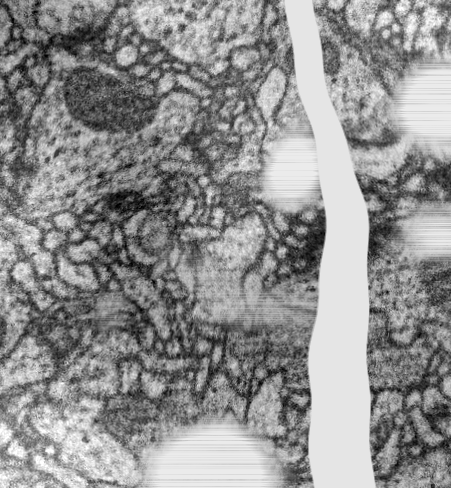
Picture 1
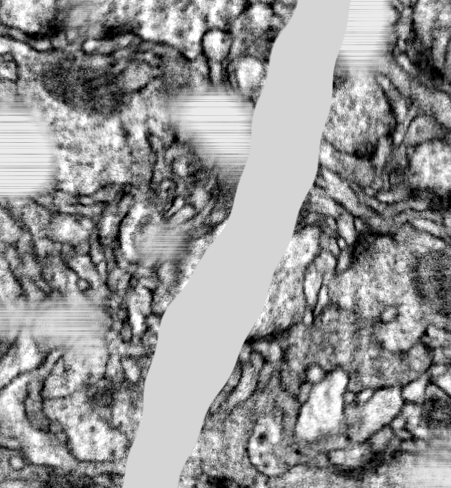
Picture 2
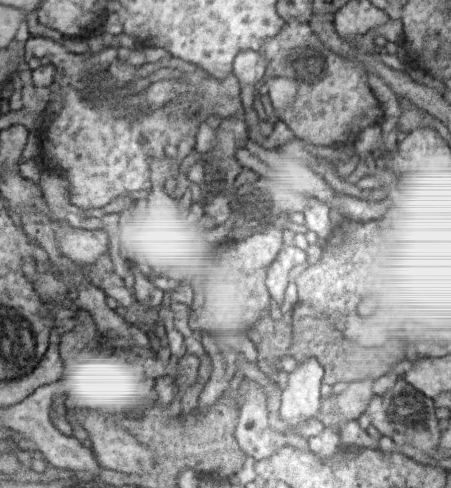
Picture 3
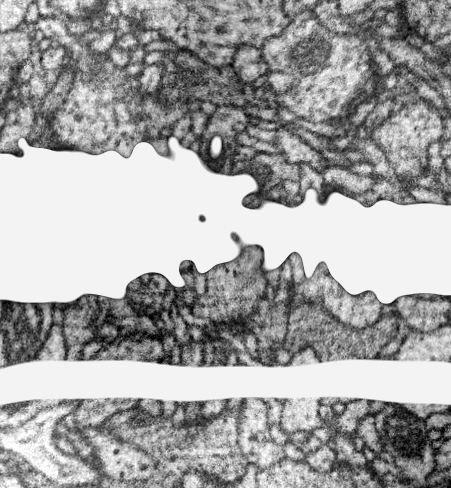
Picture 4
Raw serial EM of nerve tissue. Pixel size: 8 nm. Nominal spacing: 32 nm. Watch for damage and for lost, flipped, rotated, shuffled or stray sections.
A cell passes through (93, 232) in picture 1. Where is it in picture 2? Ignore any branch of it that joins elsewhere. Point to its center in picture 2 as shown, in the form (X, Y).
(107, 223)

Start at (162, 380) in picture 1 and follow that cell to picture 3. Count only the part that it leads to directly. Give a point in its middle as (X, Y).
(165, 389)

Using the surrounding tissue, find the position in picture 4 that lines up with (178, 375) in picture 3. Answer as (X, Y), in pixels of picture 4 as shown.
(183, 357)

